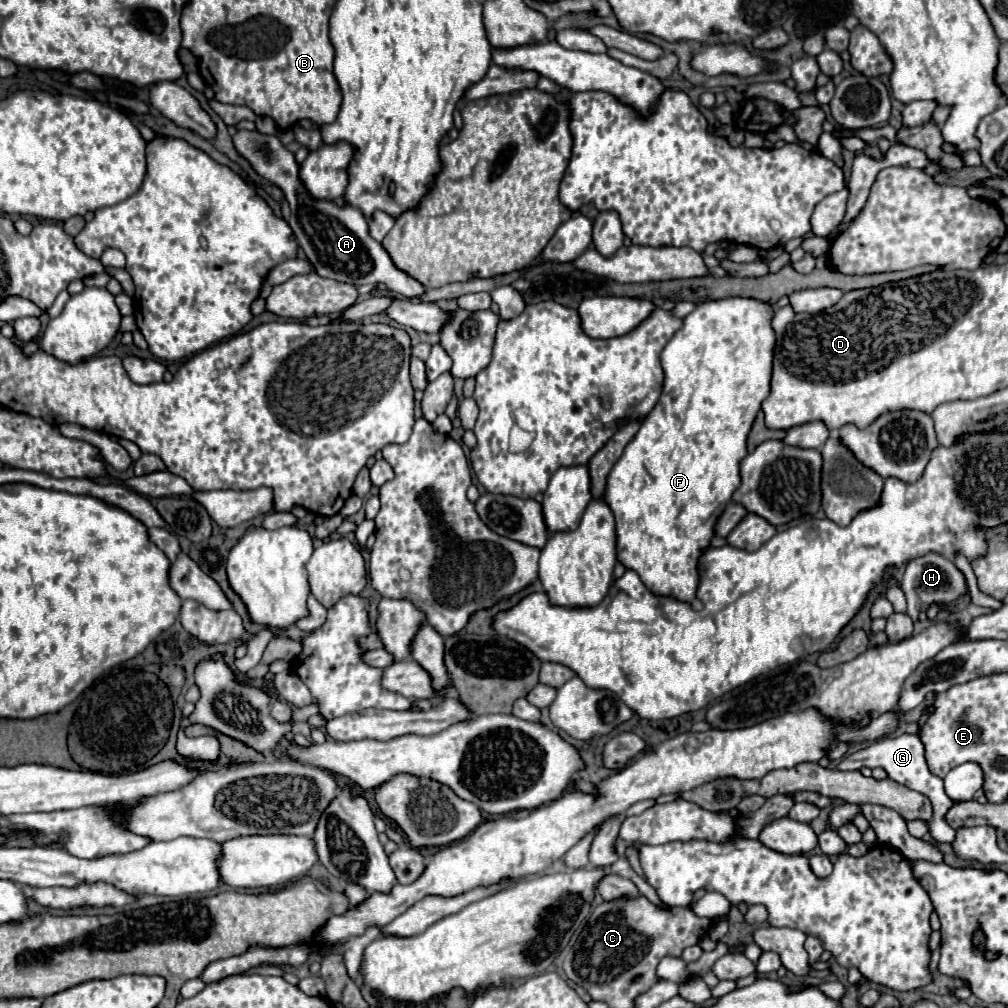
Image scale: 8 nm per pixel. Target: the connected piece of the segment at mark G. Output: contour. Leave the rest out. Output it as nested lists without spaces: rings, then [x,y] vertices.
[[[904,733],[900,737],[890,737],[890,739],[876,741],[876,743],[868,745],[868,747],[864,747],[864,749],[860,749],[860,751],[844,757],[836,765],[836,769],[840,769],[840,771],[856,771],[860,767],[870,767],[870,769],[882,767],[892,781],[904,783],[906,787],[916,789],[918,793],[924,793],[930,799],[930,803],[932,803],[932,819],[928,821],[928,833],[932,835],[932,839],[936,843],[950,843],[950,841],[954,841],[954,833],[956,831],[946,823],[946,813],[948,813],[950,806],[953,805],[953,801],[945,793],[942,779],[936,777],[928,769],[928,763],[926,763],[926,757],[924,757],[924,745],[922,745],[922,741],[920,741],[918,735]]]

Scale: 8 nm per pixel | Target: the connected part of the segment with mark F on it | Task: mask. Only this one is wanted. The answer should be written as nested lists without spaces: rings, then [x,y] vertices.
[[[726,297],[720,301],[704,301],[694,307],[692,313],[688,313],[682,319],[682,327],[672,335],[668,345],[662,349],[660,363],[664,369],[664,385],[662,395],[656,403],[656,407],[644,417],[636,437],[626,445],[620,461],[614,465],[612,473],[608,475],[608,485],[604,493],[604,501],[610,505],[614,517],[616,517],[616,533],[618,533],[618,561],[640,575],[644,585],[652,589],[656,595],[670,595],[680,601],[692,603],[692,607],[700,609],[700,601],[696,599],[696,587],[698,587],[698,557],[702,551],[710,545],[710,539],[714,537],[714,525],[716,517],[724,511],[724,505],[730,503],[732,493],[740,487],[740,461],[746,455],[746,437],[750,433],[750,427],[756,419],[756,413],[760,411],[760,403],[770,393],[770,377],[772,377],[772,357],[774,357],[774,345],[776,345],[776,333],[772,329],[772,317],[774,317],[774,305],[766,301],[756,301],[752,297]]]

